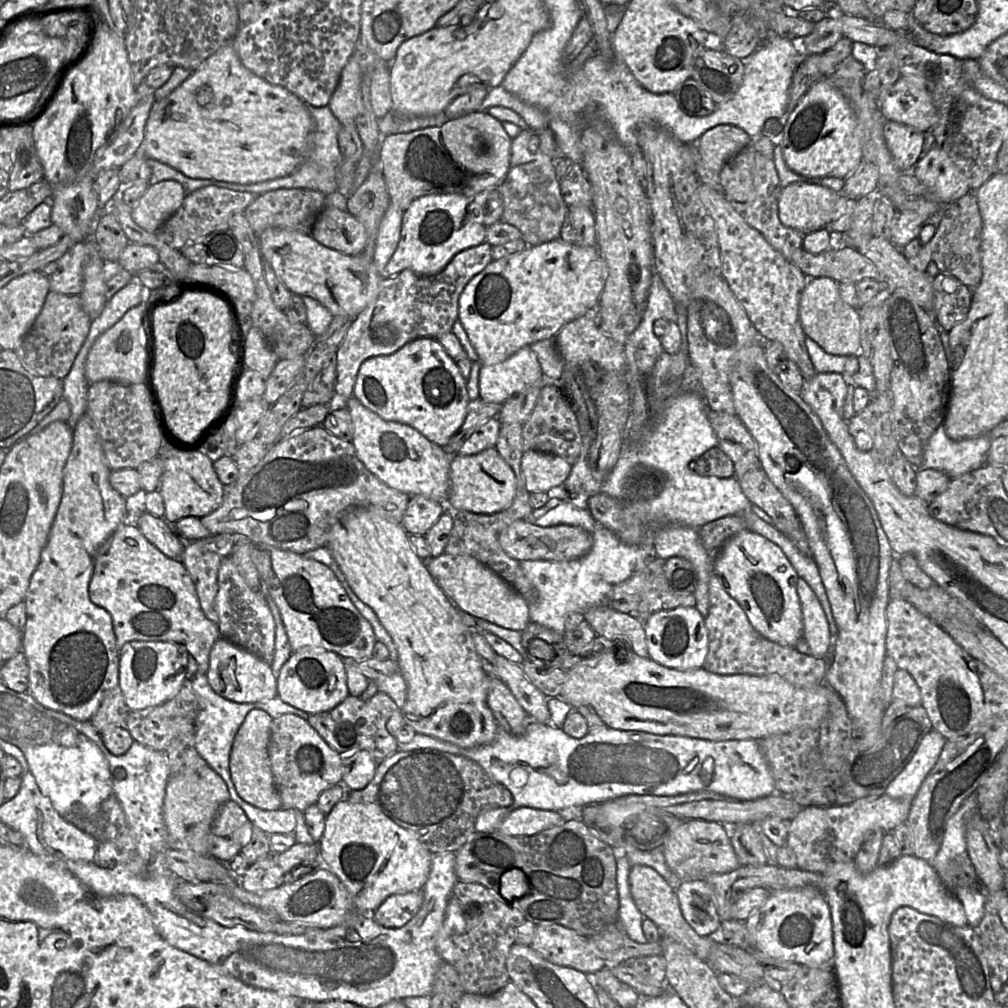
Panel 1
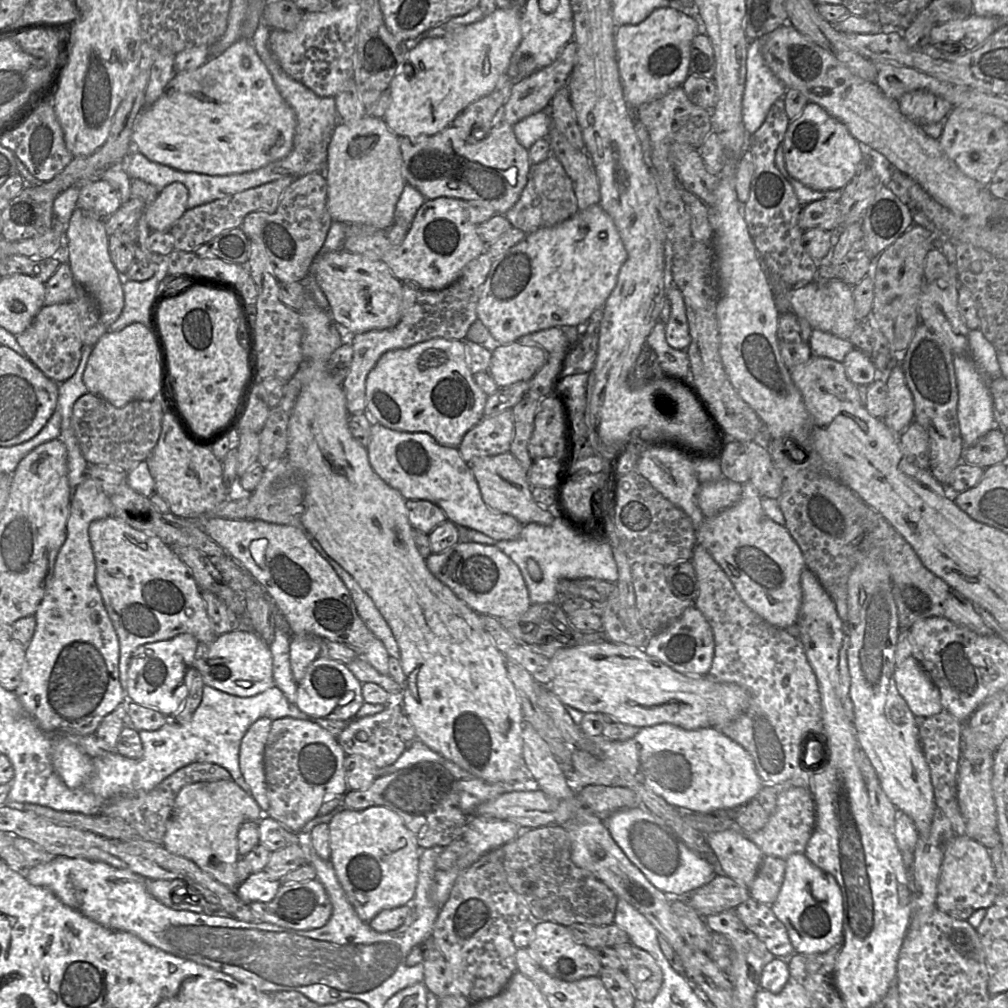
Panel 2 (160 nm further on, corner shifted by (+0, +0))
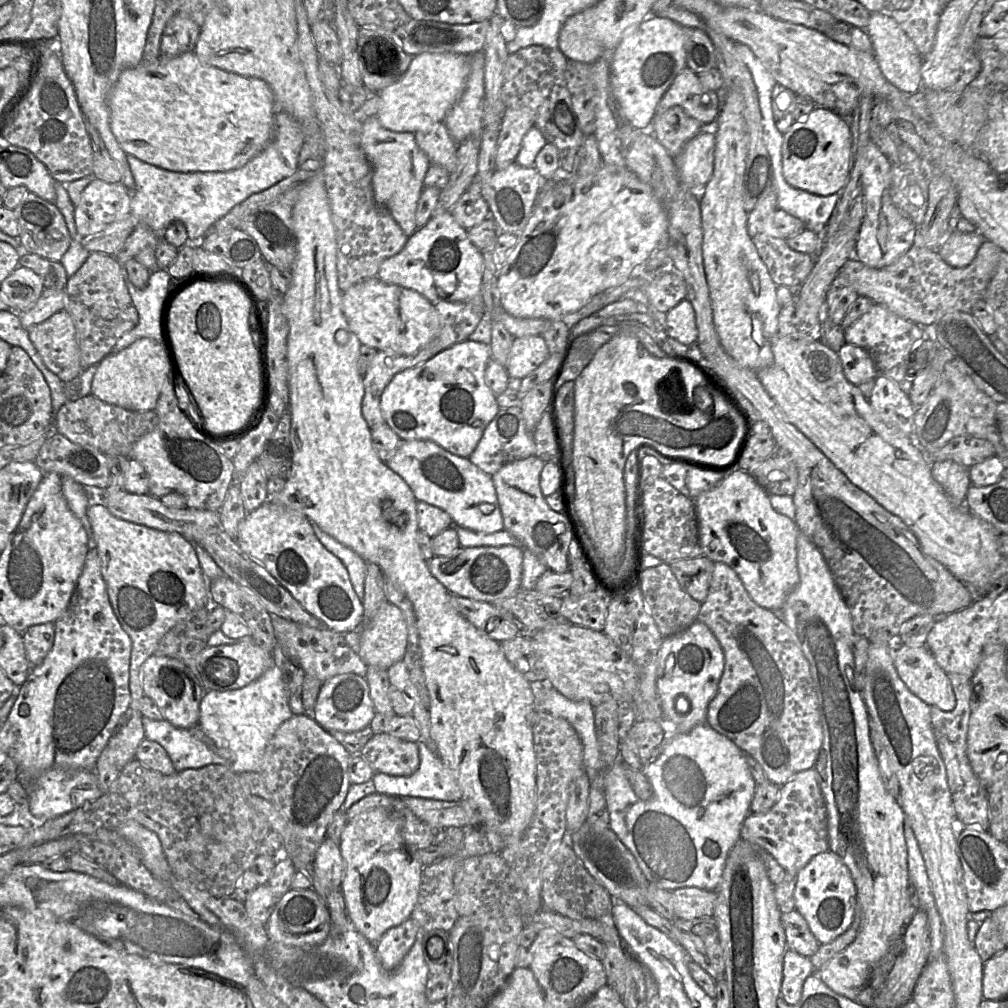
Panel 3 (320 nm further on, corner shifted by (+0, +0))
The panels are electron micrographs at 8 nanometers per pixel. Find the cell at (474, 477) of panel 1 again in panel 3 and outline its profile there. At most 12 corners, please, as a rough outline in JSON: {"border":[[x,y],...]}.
{"border":[[530,456],[491,475],[504,529],[549,570],[570,571],[574,535]]}

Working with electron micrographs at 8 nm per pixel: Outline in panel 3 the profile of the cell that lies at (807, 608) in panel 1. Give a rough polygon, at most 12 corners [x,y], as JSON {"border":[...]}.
{"border":[[797,539],[782,609],[809,662],[829,851],[862,922],[821,968],[857,1000],[914,913],[905,813],[853,687],[855,633],[822,553]]}

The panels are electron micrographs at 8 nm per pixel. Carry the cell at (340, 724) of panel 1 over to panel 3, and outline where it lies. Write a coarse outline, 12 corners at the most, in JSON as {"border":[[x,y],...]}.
{"border":[[374,734],[360,755],[375,772],[411,776],[417,743]]}

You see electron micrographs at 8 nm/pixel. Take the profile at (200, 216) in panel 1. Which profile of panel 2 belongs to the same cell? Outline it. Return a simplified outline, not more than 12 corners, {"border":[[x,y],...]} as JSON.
{"border":[[287,176],[187,209],[169,230],[195,252],[247,214],[275,212]]}

